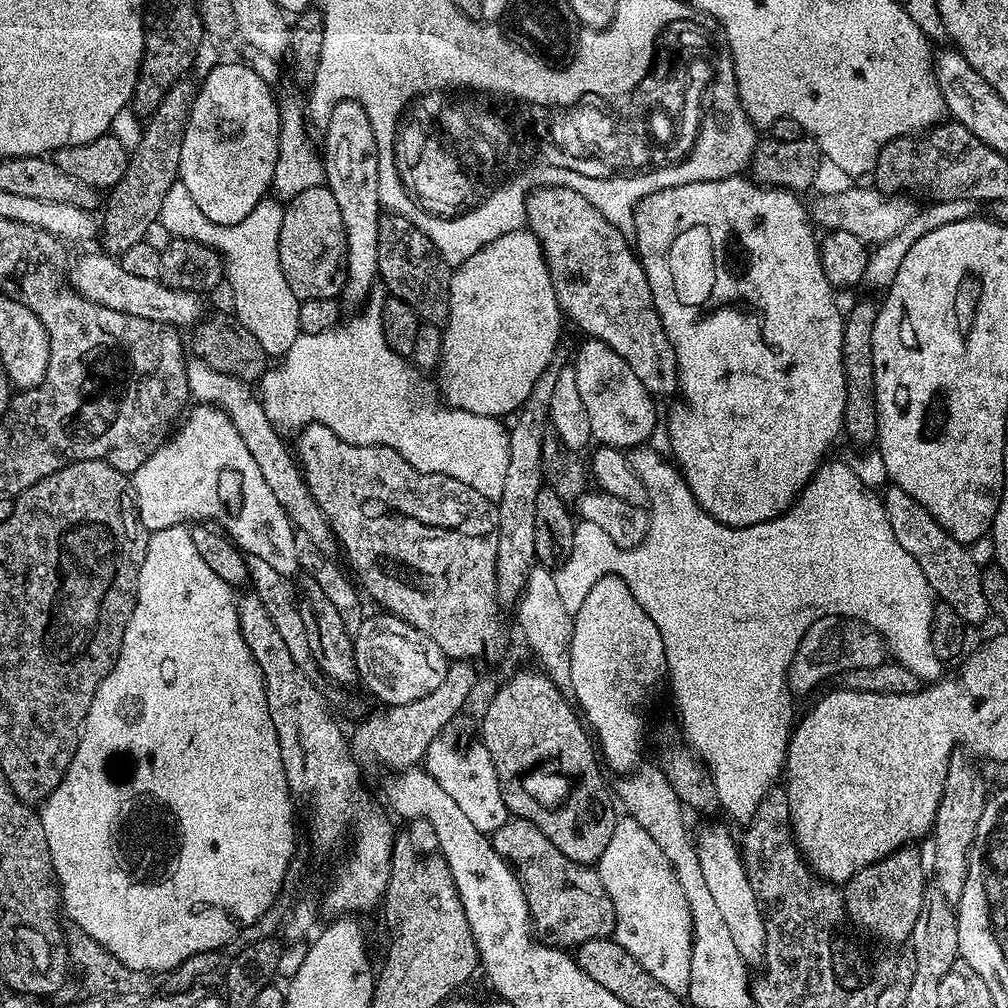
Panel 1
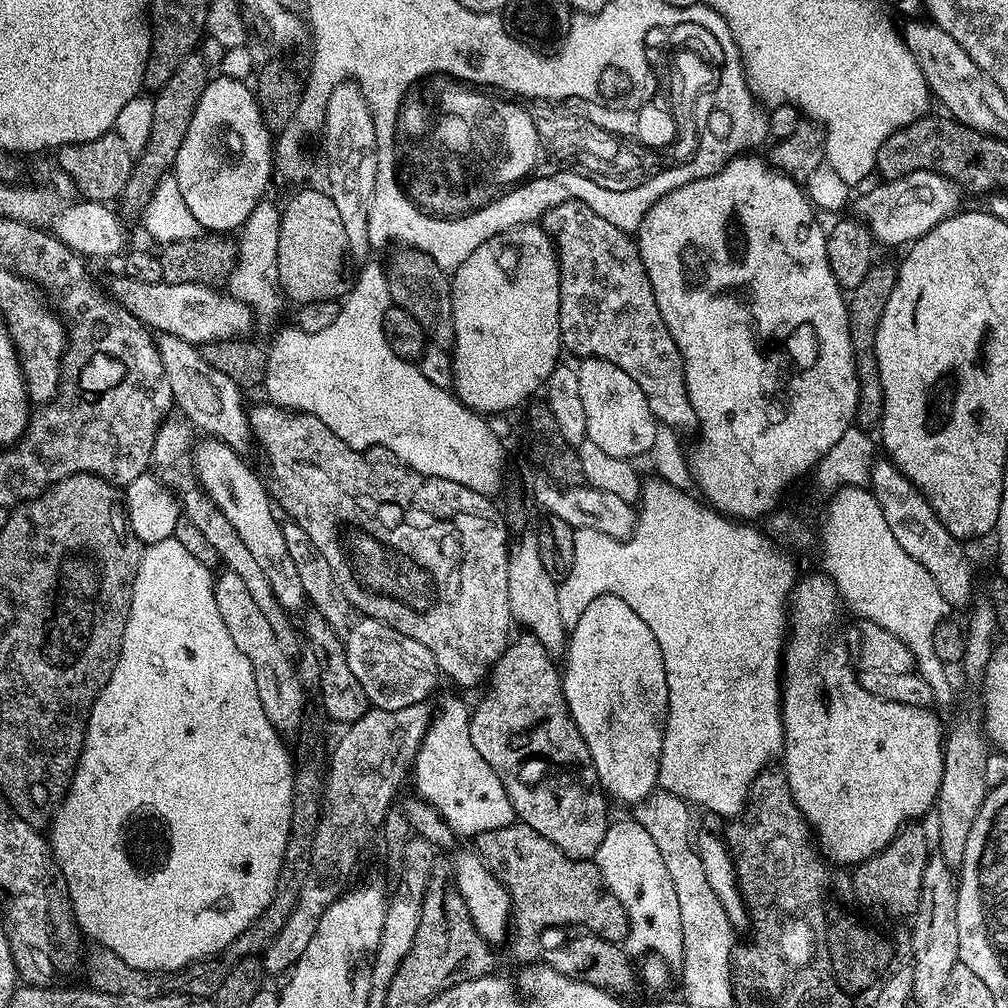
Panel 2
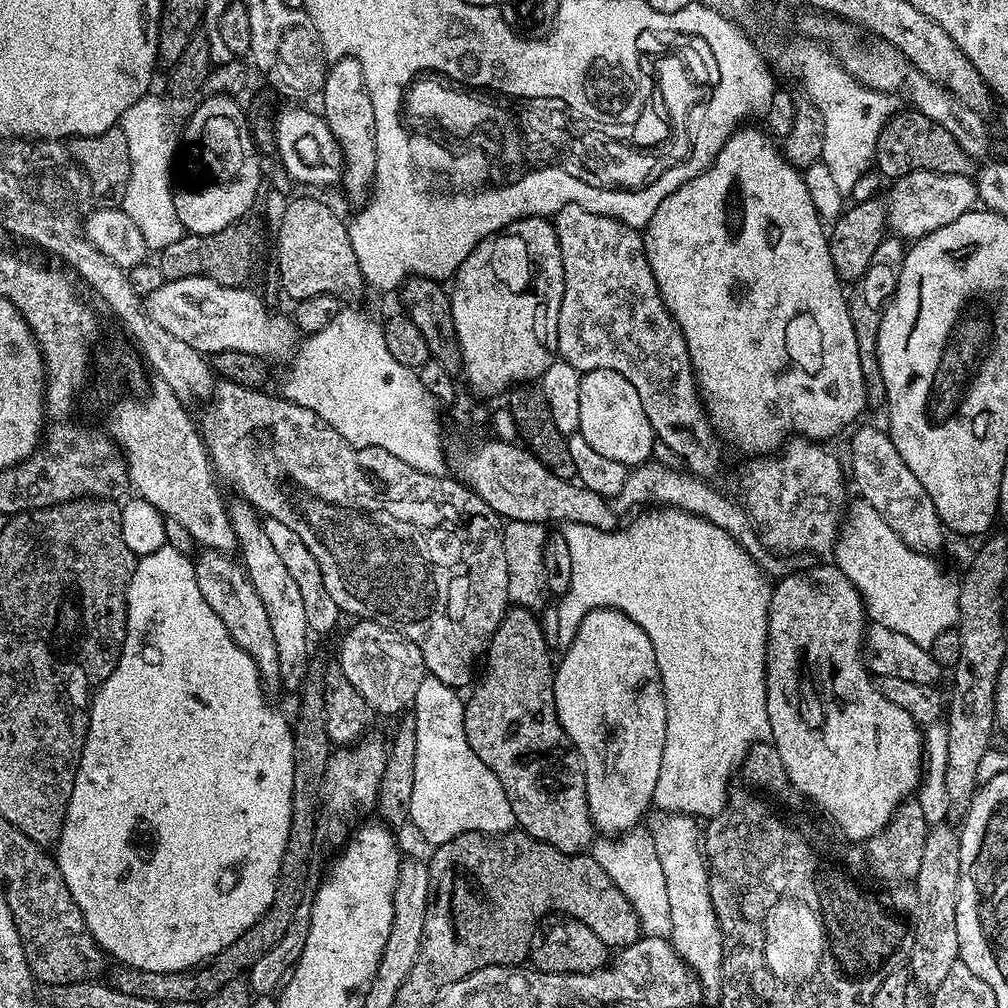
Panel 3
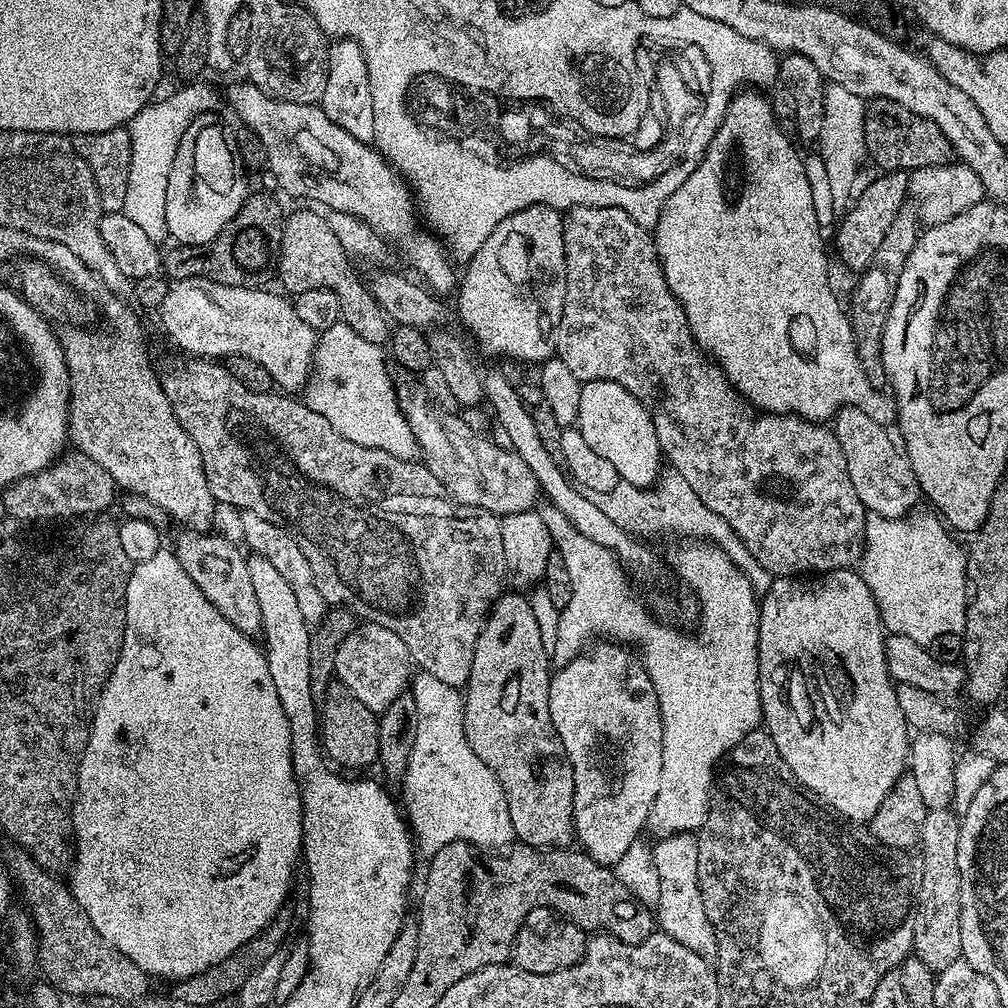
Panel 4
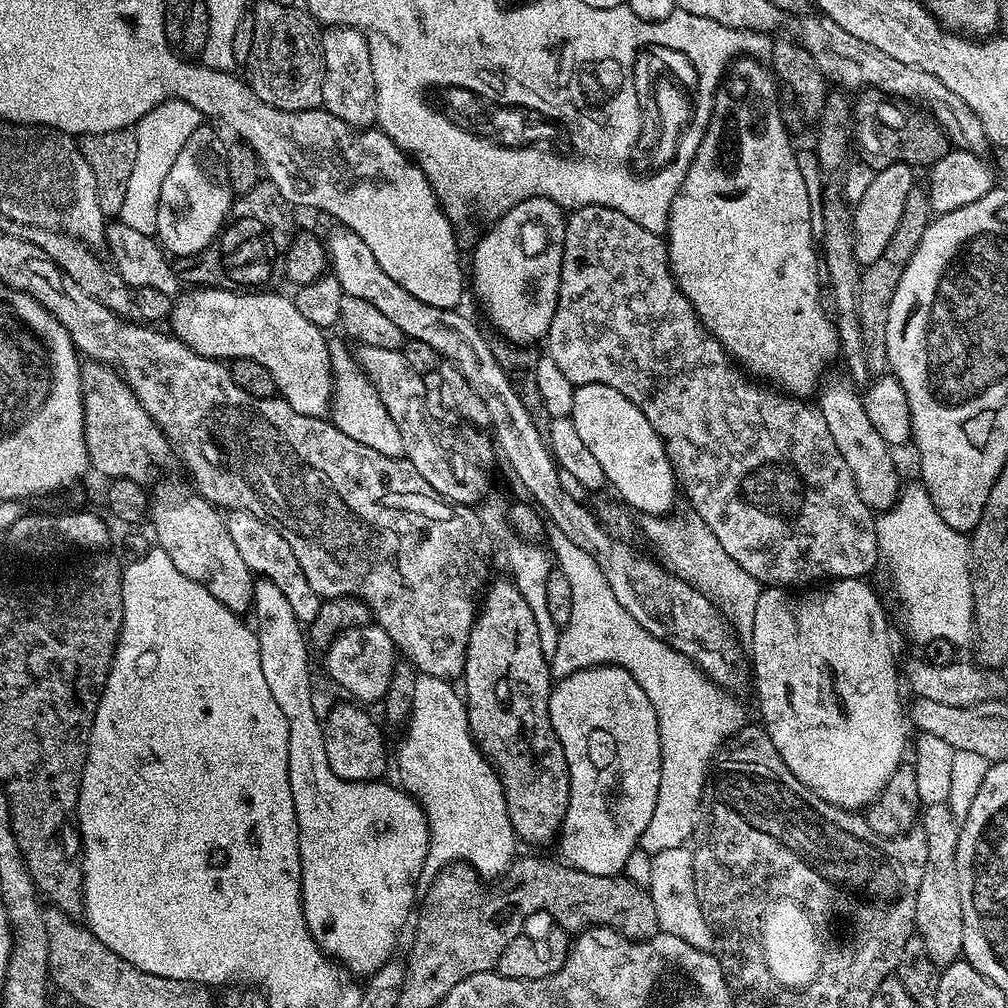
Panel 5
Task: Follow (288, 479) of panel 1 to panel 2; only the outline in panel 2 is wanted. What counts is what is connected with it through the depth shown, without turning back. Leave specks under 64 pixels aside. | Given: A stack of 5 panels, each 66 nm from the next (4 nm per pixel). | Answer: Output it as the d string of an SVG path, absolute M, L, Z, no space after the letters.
M163 334L157 335L155 341L166 382L170 382L172 401L178 412L180 408L179 415L193 429L200 431L201 428L204 434L211 434L225 444L240 446L244 439L249 439L248 412L244 408L245 393L239 386L230 382L226 374L214 370L214 366L206 362L203 351L197 345Z

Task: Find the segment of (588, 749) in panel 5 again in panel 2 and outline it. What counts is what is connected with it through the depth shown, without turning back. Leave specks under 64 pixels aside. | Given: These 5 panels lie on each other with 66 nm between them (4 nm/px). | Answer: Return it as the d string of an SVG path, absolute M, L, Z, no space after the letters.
M596 596L570 630L566 640L567 652L564 664L562 660L566 706L590 750L601 789L606 790L613 801L620 799L624 804L635 806L657 787L664 721L668 718L664 663L662 654L656 651L654 630L650 630L620 596Z

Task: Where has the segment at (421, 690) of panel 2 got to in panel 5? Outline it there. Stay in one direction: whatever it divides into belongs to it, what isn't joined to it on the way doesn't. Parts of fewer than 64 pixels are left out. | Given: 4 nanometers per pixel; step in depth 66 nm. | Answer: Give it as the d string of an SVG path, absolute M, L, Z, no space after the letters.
M373 622L365 624L362 628L347 628L332 641L326 649L326 656L328 672L332 675L333 682L338 687L345 688L352 695L349 697L360 702L383 701L398 663L398 649L390 634L386 634L386 630L379 624Z

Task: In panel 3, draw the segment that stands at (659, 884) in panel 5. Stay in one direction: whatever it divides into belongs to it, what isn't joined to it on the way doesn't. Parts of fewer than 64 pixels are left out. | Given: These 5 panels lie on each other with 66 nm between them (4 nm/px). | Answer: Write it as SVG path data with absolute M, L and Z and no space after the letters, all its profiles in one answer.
M656 810L651 816L650 831L654 846L658 849L662 870L666 874L666 895L670 901L667 939L673 950L684 959L684 963L695 972L705 993L719 993L724 943L708 885L708 862L702 847L701 825L696 825L699 823L693 817L683 816L681 812Z

